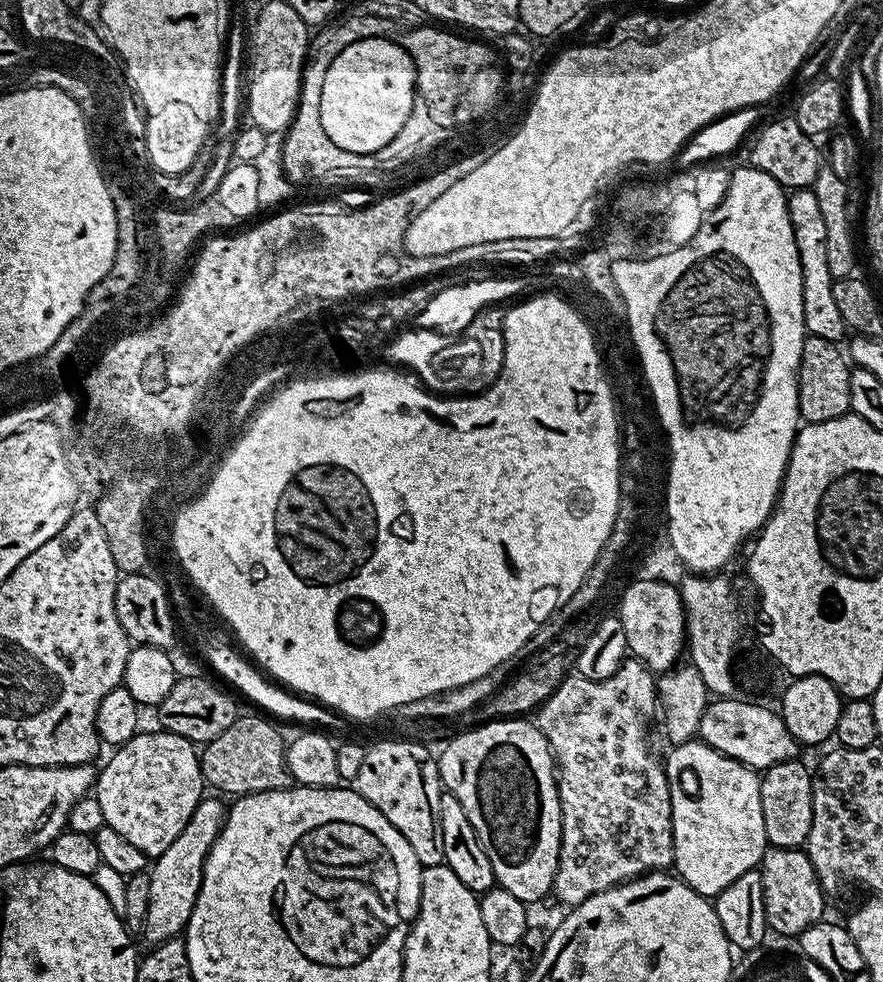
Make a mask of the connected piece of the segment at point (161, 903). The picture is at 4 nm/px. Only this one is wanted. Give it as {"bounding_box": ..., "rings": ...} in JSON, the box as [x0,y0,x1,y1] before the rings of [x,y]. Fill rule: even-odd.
{"bounding_box":[142,799,226,946],"rings":[[[201,799],[199,806],[190,814],[190,822],[182,826],[182,834],[166,846],[161,856],[151,861],[148,877],[150,878],[150,906],[146,908],[146,922],[142,939],[148,946],[155,946],[177,939],[187,929],[194,902],[204,877],[204,863],[224,826],[226,804],[220,800]]]}

